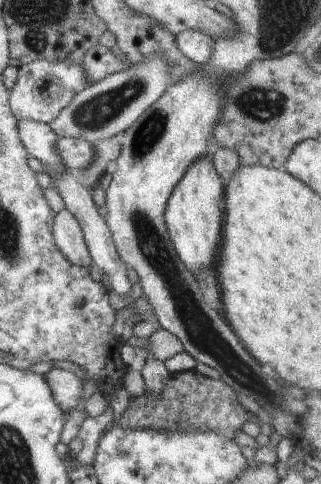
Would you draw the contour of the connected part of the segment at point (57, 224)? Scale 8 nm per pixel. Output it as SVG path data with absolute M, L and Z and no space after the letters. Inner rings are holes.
M63 209L55 213L53 237L55 245L69 263L92 267L93 260L86 246L82 227L69 210Z

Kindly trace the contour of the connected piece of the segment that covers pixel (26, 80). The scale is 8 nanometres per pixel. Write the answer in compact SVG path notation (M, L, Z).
M40 59L17 69L17 81L9 90L9 107L17 119L31 118L49 124L70 104L75 94L82 92L89 82L83 66L66 59L49 61Z

